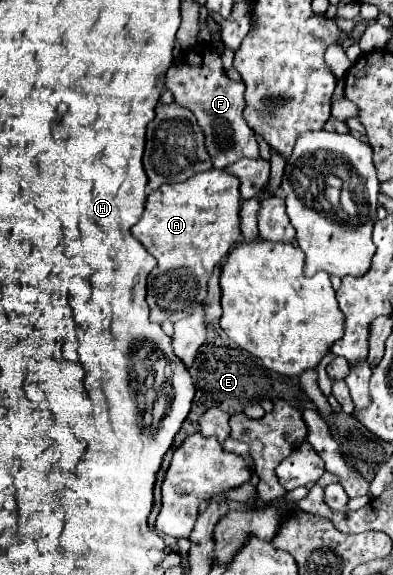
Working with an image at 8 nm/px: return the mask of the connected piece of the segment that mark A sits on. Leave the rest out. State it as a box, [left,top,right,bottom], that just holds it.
[132,169,242,323]

